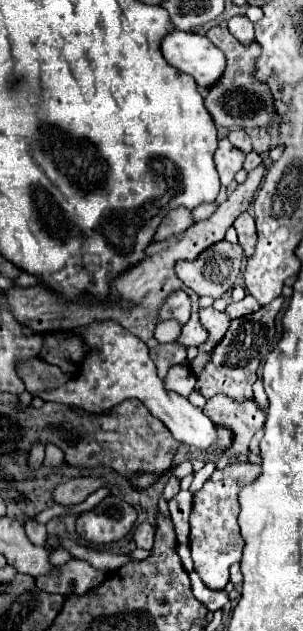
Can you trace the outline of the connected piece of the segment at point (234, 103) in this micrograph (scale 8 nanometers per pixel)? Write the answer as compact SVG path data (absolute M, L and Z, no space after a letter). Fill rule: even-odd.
M226 27L208 29L206 37L226 55L224 77L216 81L212 89L204 89L204 105L212 115L216 125L222 127L240 127L240 129L264 129L270 127L276 119L276 105L272 105L272 93L268 93L268 85L264 81L256 81L256 61L260 57L258 41L248 45L240 43Z

